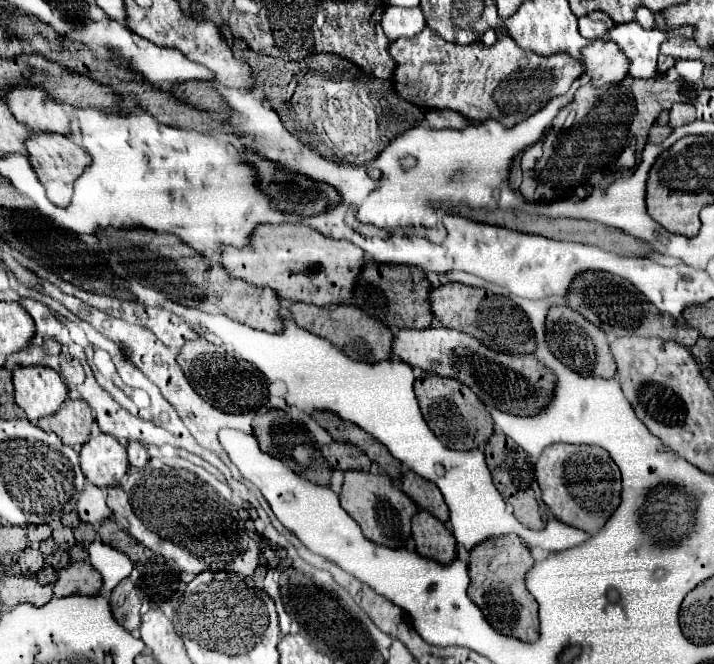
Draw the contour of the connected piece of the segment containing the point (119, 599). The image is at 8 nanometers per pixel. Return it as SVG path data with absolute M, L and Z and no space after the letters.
M122 579L110 597L110 605L114 611L114 617L122 621L122 625L128 631L138 631L140 627L140 607L142 607L142 595L140 589L132 579Z

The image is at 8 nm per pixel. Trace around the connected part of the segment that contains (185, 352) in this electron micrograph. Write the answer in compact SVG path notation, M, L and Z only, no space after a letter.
M204 337L186 341L180 355L178 365L182 367L186 379L194 387L194 391L208 401L210 405L226 411L226 413L260 413L260 407L266 405L266 379L244 359L228 355L222 347L206 341Z

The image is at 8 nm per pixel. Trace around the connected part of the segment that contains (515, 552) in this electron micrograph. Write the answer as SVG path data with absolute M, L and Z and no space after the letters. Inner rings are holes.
M502 535L502 537L490 537L482 543L478 543L474 549L470 549L470 563L468 563L468 575L470 575L470 587L468 597L486 613L488 621L502 633L526 639L528 631L538 631L538 605L536 599L528 593L524 585L524 573L530 569L532 557L522 543L518 535ZM502 553L508 555L508 561L500 565L496 571L492 571L492 561L500 557Z

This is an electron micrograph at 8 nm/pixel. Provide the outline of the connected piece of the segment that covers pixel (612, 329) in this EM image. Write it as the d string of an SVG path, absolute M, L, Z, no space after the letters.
M584 271L578 273L568 289L568 305L570 309L582 313L590 323L606 333L608 339L638 335L638 337L660 337L666 341L678 341L680 345L692 347L698 339L698 331L682 321L676 323L666 313L658 313L658 309L626 279L606 273L606 271Z

